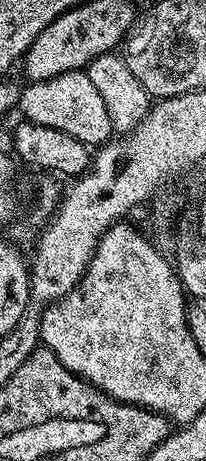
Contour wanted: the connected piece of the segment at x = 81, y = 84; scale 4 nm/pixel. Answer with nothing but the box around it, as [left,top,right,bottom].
[17,70,113,148]

